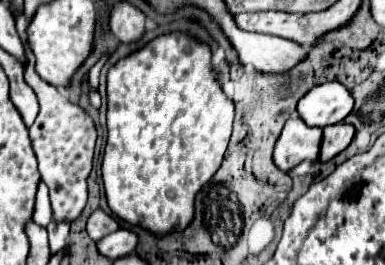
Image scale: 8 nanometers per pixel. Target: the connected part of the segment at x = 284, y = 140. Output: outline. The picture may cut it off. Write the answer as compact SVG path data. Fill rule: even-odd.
M293 116L285 122L279 140L275 142L273 162L279 170L289 172L305 158L317 160L319 156L319 142L321 142L321 128L307 126L299 116Z

